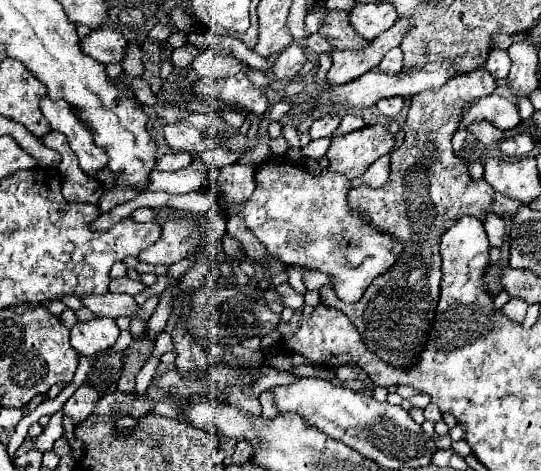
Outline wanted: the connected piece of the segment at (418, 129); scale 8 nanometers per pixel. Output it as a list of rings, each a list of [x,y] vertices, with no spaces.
[[[482,67],[472,73],[452,77],[446,85],[438,89],[428,89],[422,93],[416,93],[410,99],[410,109],[408,109],[408,119],[404,125],[404,137],[400,145],[392,153],[392,163],[390,163],[390,179],[384,187],[370,187],[370,185],[360,185],[348,193],[348,205],[354,213],[358,213],[368,225],[376,227],[380,233],[386,233],[398,241],[402,241],[404,249],[398,255],[396,263],[382,275],[378,275],[372,285],[366,289],[364,297],[356,303],[344,303],[338,299],[332,286],[325,285],[320,291],[320,300],[328,307],[340,309],[358,329],[364,345],[376,353],[380,359],[394,367],[408,367],[416,361],[418,353],[424,349],[422,345],[426,343],[434,311],[438,305],[438,295],[440,295],[440,237],[444,231],[448,231],[450,225],[454,225],[460,217],[472,215],[484,221],[488,215],[498,215],[498,217],[508,217],[512,219],[514,213],[524,205],[518,199],[512,199],[504,193],[498,193],[488,185],[484,179],[474,181],[468,173],[468,167],[462,159],[458,159],[452,151],[452,135],[458,129],[458,123],[464,117],[466,103],[472,103],[480,97],[486,97],[494,91],[496,79]]]

